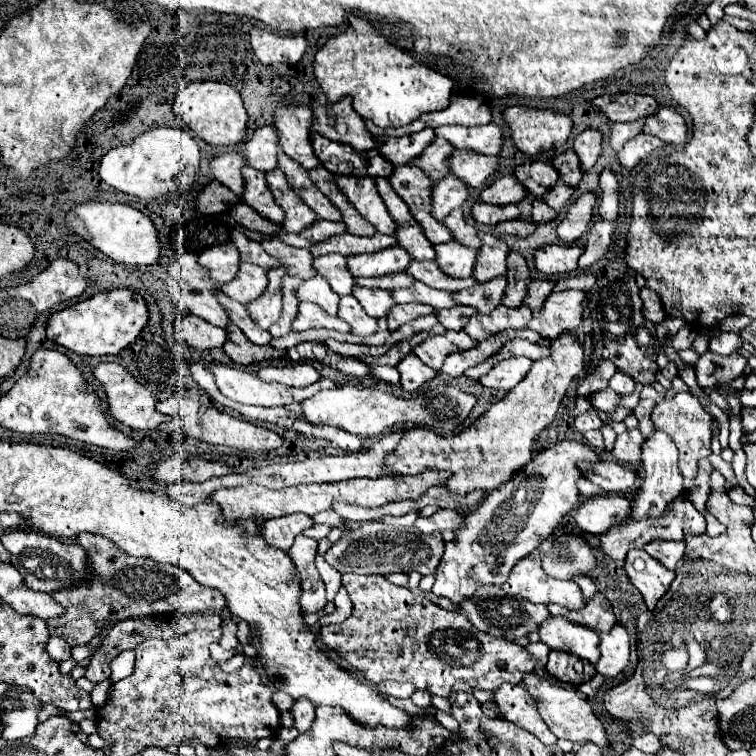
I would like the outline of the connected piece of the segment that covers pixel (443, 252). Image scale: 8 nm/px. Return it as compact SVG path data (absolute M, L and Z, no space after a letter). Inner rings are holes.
M441 243L435 245L437 251L437 265L451 277L471 277L475 269L475 257L479 255L477 249L473 247L463 247L461 243Z

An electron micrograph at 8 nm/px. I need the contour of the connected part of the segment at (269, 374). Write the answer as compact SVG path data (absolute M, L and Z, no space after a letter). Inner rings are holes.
M300 362L291 367L283 365L261 367L257 377L261 377L263 381L277 381L290 387L306 387L321 379L319 371L308 362Z

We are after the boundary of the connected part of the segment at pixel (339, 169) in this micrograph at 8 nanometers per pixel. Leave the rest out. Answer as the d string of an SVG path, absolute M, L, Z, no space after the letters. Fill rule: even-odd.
M311 133L311 141L313 141L313 149L319 161L323 163L323 167L327 167L335 175L389 179L395 171L395 167L387 163L387 159L383 159L383 155L379 155L377 149L357 153L353 147L325 139L319 133Z

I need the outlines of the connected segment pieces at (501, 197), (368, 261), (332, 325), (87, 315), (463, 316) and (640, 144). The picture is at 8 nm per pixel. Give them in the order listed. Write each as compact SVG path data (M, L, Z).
M503 175L481 193L481 201L495 203L495 205L521 203L527 195L529 195L527 187L523 187L523 183L515 179L515 175Z
M389 247L377 253L353 255L347 261L349 271L355 277L383 277L405 271L407 263L411 263L411 255L399 247Z
M301 303L299 305L299 315L293 321L293 331L305 331L305 329L335 329L341 333L351 333L351 327L343 323L343 319L327 315L319 305L315 303Z
M113 289L53 313L47 321L47 339L79 355L117 355L137 339L147 321L149 309L139 293L129 289Z
M455 305L451 309L443 309L443 311L437 311L437 317L439 317L439 323L445 327L445 329L453 329L453 331L459 331L467 325L467 321L471 319L471 315L475 315L477 311L473 307L467 307L467 305Z
M637 135L635 139L631 139L629 143L625 143L625 147L619 151L619 161L623 167L633 169L641 159L645 159L651 151L665 147L667 143L663 143L661 139L655 139L655 135Z

